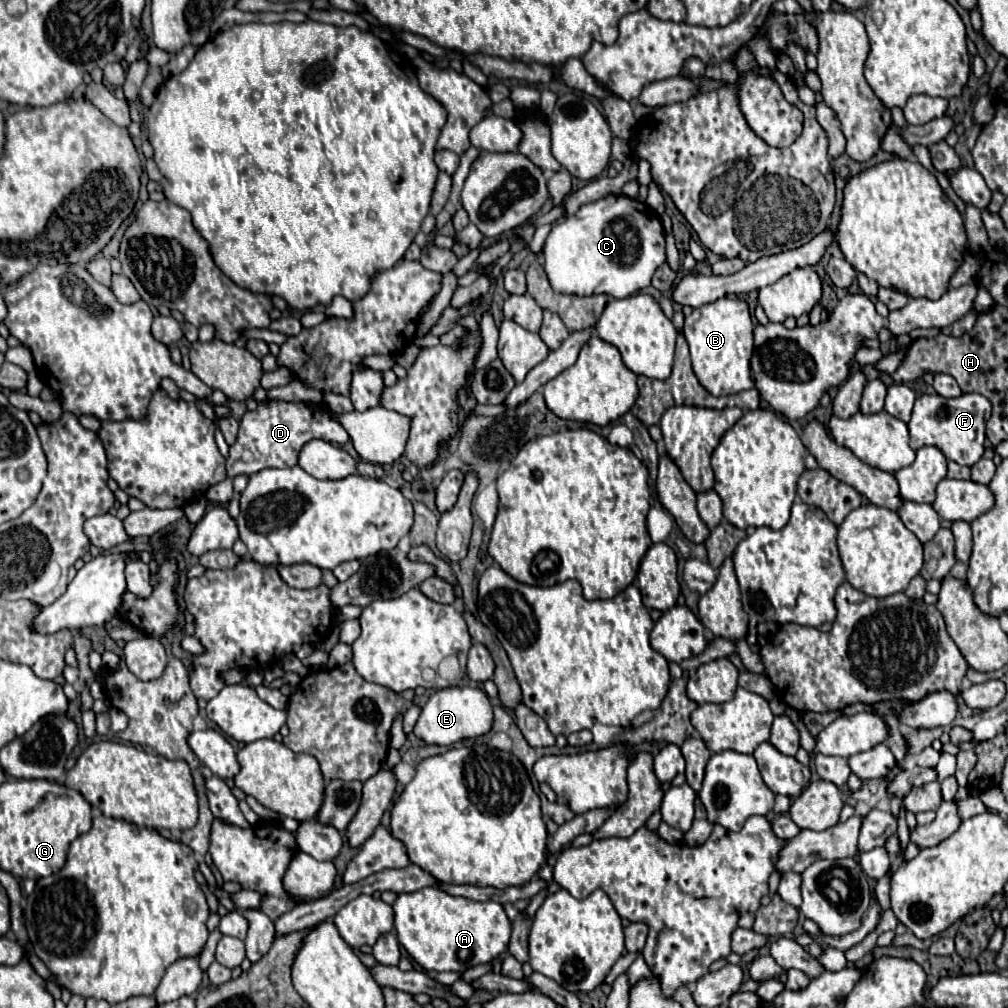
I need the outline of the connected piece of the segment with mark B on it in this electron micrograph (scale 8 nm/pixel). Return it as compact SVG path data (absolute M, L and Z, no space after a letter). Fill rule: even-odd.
M723 296L711 304L695 308L685 318L683 334L691 350L691 362L699 384L713 396L731 396L753 388L749 360L753 354L753 322L749 306L739 296Z

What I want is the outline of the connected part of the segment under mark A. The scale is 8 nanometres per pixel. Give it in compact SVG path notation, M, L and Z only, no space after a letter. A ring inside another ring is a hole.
M421 888L417 892L399 894L393 904L393 912L401 946L421 968L429 972L465 972L477 964L491 962L507 950L511 936L511 922L499 902L475 902L451 896L437 888Z

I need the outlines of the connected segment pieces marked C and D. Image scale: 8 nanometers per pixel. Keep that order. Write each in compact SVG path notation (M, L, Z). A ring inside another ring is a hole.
M611 194L583 204L575 214L567 216L561 224L555 224L543 244L543 268L557 294L607 294L613 298L627 298L651 286L651 276L661 264L665 264L665 234L661 218L647 204L625 196Z
M261 402L255 412L247 412L241 420L237 442L229 448L227 478L235 478L235 476L241 476L241 474L251 476L251 474L265 470L265 468L291 468L291 466L297 464L297 456L299 456L299 450L303 448L303 444L313 440L313 438L321 438L321 440L327 440L327 442L333 442L333 444L345 444L349 440L349 434L341 428L339 422L333 422L329 418L329 414L323 410L323 406L305 406L305 404L287 404L287 402Z

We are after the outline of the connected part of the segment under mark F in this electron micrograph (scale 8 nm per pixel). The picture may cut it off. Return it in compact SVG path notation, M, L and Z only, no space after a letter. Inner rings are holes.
M921 394L915 400L915 408L909 420L911 448L937 446L947 460L961 466L973 466L983 456L985 442L985 416L991 414L991 404L981 394L961 394L957 398L943 398L939 394Z

